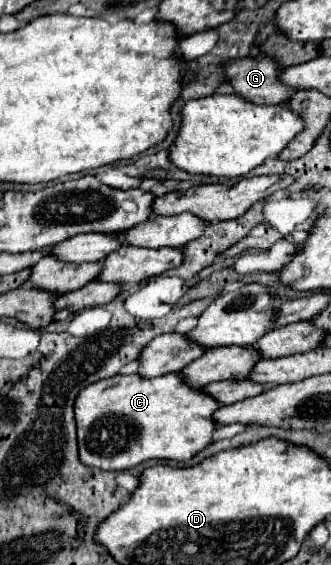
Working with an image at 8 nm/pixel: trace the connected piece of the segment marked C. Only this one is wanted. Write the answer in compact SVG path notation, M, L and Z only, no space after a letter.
M129 374L93 382L93 386L81 390L73 406L79 458L85 466L111 472L135 468L145 460L191 460L197 452L211 444L211 434L215 430L213 412L217 408L219 404L211 396L189 388L179 374L165 374L161 378L139 378L137 374Z

